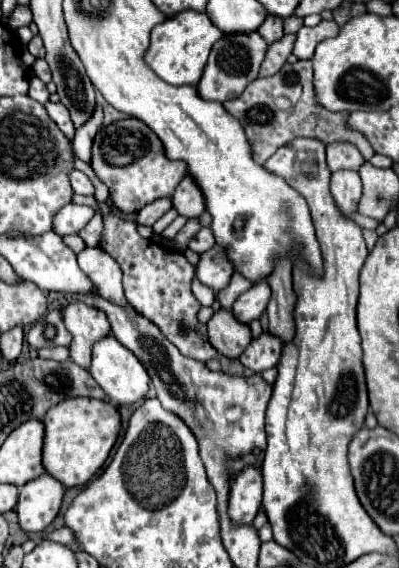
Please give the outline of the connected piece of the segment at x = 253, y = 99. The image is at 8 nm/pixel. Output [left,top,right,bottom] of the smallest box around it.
[223,60,373,164]

